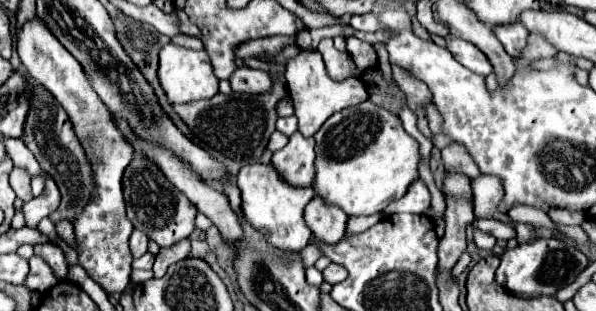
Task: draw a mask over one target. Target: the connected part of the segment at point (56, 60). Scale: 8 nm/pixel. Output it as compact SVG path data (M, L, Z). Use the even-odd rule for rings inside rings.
M35 17L33 21L27 21L21 31L19 31L19 41L17 41L17 53L21 57L21 63L25 65L27 73L39 81L65 109L65 113L69 115L71 123L73 123L73 131L77 135L77 139L83 143L85 155L87 159L95 159L93 165L93 179L97 179L95 183L95 191L91 195L91 201L85 205L85 209L81 211L81 215L73 221L73 229L75 229L75 241L77 241L77 255L107 255L107 287L115 287L117 285L117 293L123 293L127 289L127 285L131 283L131 251L129 251L129 235L133 231L133 225L129 223L127 215L125 215L125 201L123 201L123 193L121 193L121 175L125 171L125 167L129 165L129 159L133 159L133 147L129 147L129 143L125 143L125 137L121 135L117 123L113 123L113 117L109 113L109 109L101 103L101 99L97 97L97 93L93 91L93 87L89 85L87 75L83 73L81 65L77 63L77 59L57 41L57 37L49 31L49 27L45 27L45 23Z

